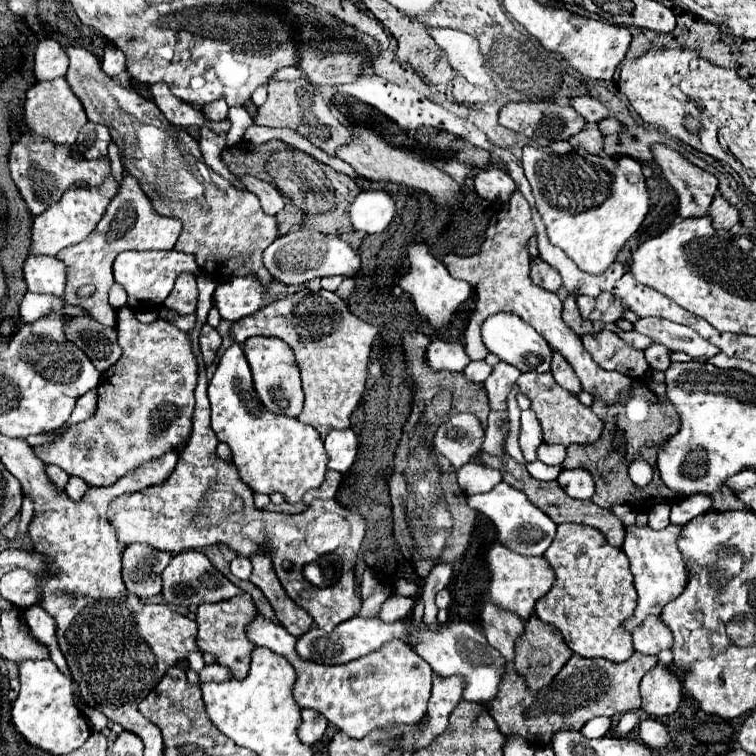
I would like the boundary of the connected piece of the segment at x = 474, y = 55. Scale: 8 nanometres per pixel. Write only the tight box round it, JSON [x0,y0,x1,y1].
[429,29,493,89]

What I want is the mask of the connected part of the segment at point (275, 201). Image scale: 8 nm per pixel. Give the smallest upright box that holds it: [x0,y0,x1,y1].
[241,177,283,215]

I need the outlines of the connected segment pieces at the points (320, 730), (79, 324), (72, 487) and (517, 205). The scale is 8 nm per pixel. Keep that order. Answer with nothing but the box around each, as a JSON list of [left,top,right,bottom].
[[299,709,327,745],[65,317,121,373],[65,476,91,502],[441,191,629,403]]

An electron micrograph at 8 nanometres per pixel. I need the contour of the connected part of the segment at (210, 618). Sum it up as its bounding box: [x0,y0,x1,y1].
[197,593,255,679]

